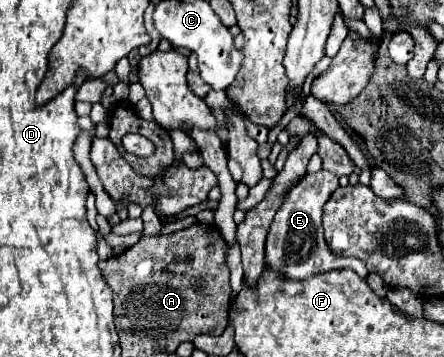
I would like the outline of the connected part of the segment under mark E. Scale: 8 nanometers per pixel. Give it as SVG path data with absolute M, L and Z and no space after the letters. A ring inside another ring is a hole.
M320 171L320 173L308 173L296 187L290 189L284 205L278 209L268 239L266 239L266 265L286 277L292 279L304 279L310 275L318 275L324 271L334 269L354 269L362 279L368 275L368 269L364 261L356 257L338 257L330 251L330 247L324 241L324 229L322 229L322 207L330 199L330 195L338 189L338 175ZM310 243L308 249L304 245Z

